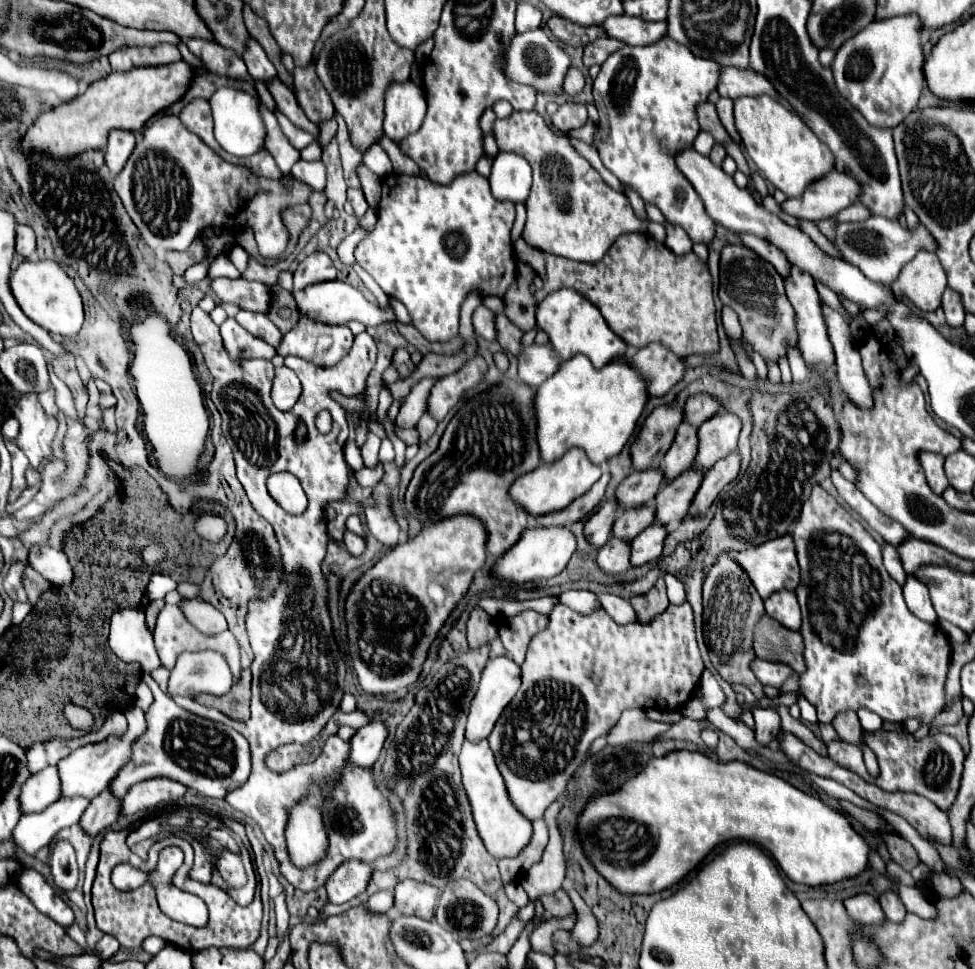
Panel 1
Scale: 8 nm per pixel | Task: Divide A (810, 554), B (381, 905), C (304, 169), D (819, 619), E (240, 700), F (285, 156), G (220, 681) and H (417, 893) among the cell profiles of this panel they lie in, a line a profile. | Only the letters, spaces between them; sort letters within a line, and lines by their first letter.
A D
B
C
E
F
G
H

